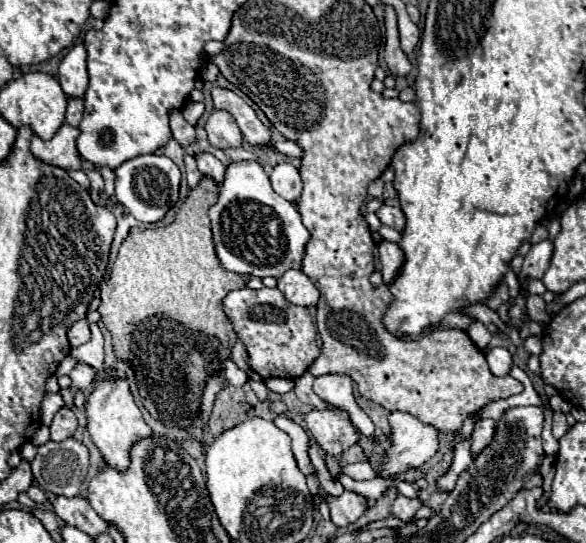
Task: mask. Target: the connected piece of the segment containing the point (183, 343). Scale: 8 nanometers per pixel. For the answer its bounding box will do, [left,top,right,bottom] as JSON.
[98,177,246,429]

